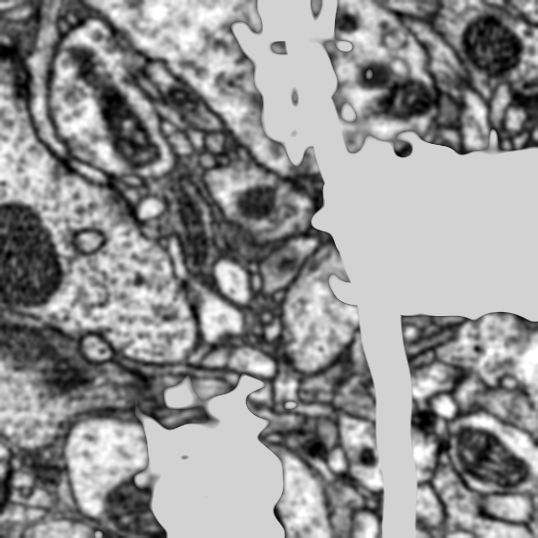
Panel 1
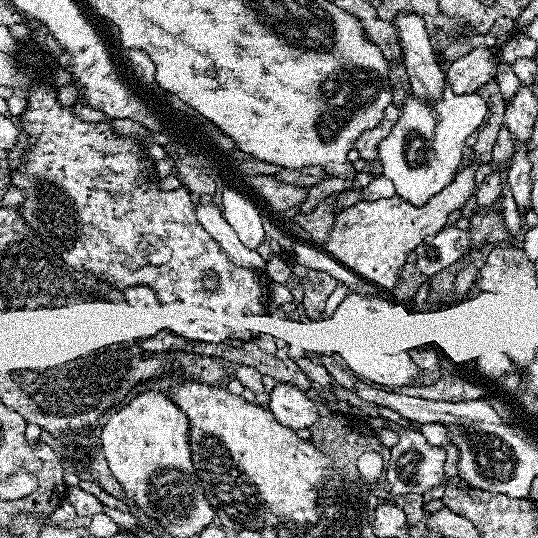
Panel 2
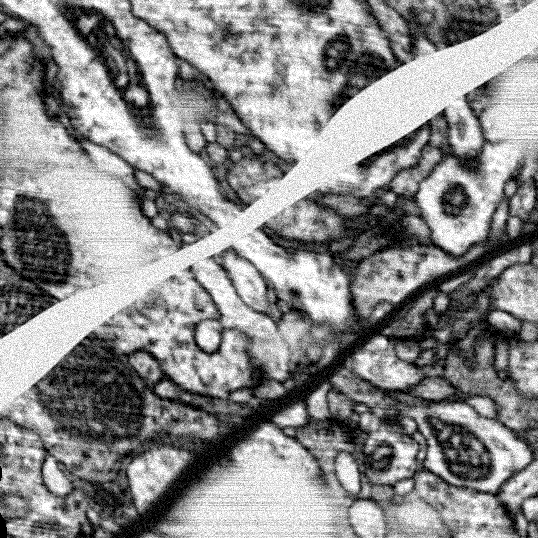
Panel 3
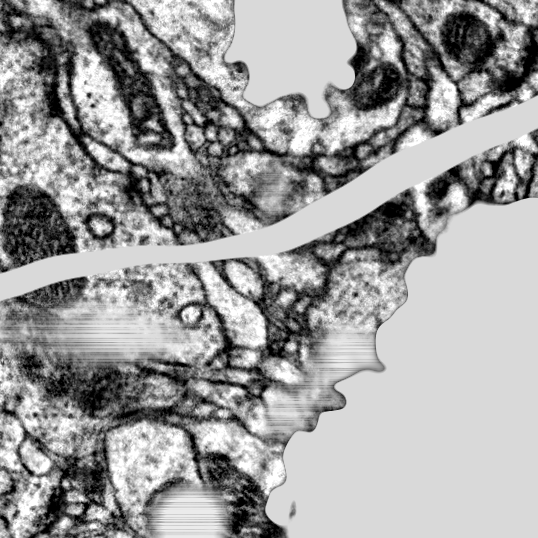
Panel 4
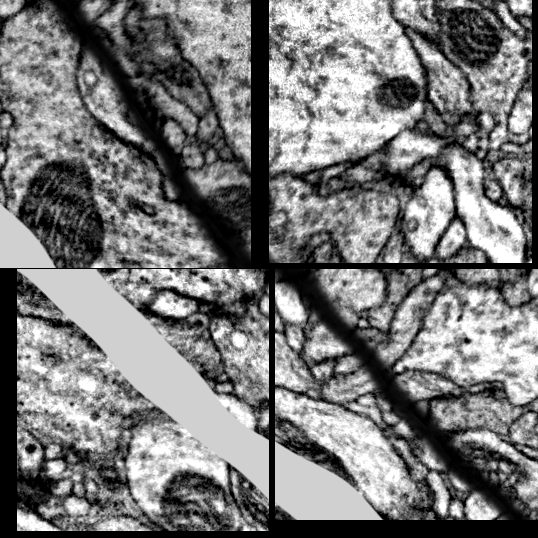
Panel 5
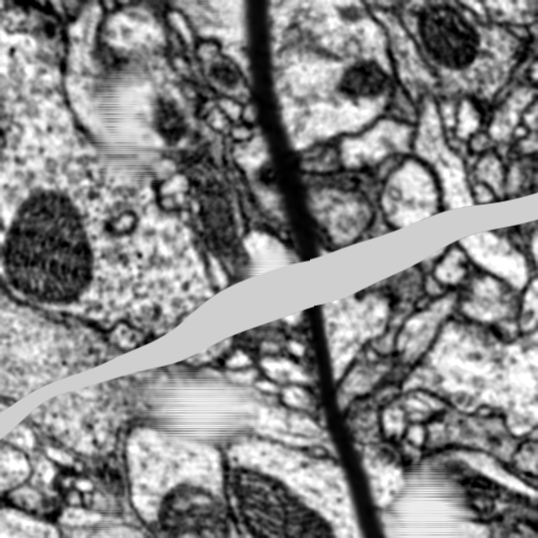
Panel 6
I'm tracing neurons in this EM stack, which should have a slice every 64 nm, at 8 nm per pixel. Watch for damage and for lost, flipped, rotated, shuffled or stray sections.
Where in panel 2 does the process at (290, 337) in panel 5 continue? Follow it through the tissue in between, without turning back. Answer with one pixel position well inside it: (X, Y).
(289, 404)

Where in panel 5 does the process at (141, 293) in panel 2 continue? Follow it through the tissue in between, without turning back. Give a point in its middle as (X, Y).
(168, 305)

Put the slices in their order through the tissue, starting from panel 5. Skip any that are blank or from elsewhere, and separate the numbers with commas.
5, 6, 1, 4, 3, 2

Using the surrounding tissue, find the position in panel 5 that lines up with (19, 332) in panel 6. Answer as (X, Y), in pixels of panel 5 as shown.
(26, 335)

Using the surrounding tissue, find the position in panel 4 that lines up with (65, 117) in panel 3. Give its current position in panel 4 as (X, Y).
(67, 115)

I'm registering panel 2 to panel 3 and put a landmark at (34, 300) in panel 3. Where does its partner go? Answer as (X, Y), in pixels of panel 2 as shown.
(47, 270)

